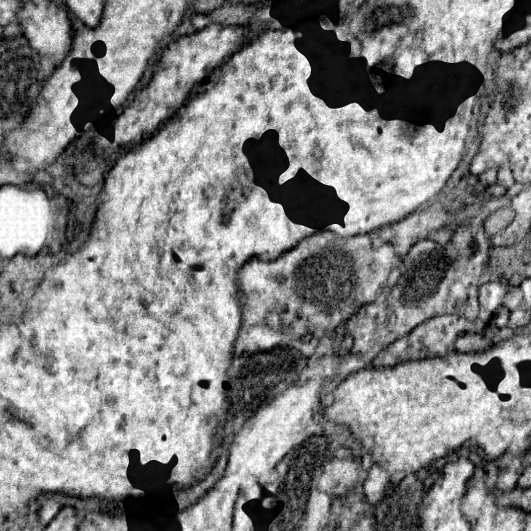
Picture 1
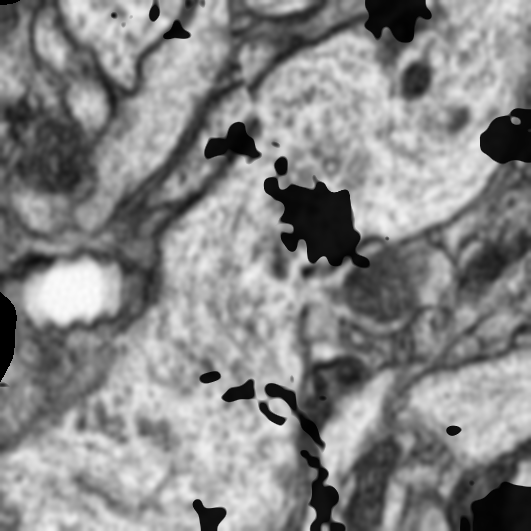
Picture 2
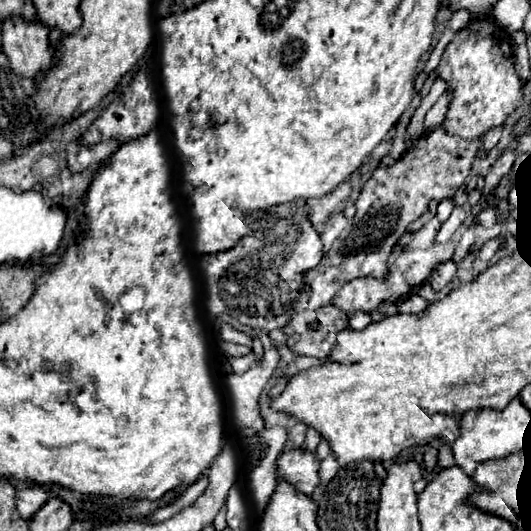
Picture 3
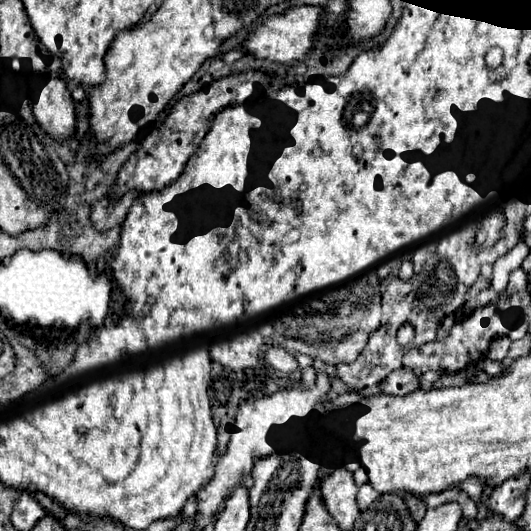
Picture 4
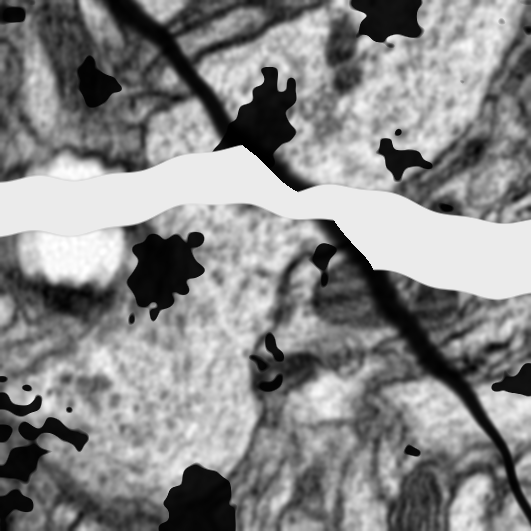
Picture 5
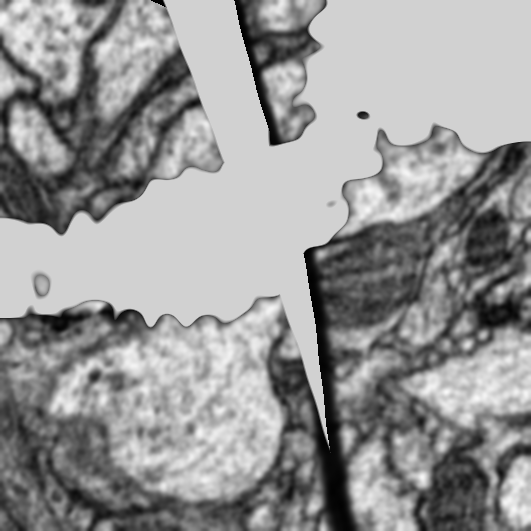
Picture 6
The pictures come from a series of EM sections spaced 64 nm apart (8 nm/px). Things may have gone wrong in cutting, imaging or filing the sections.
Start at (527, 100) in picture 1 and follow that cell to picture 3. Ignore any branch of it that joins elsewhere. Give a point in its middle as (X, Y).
(479, 62)

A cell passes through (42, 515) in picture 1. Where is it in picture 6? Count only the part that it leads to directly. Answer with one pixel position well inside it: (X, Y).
(83, 515)

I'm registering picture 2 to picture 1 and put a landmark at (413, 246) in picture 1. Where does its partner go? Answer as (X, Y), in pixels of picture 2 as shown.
(464, 247)

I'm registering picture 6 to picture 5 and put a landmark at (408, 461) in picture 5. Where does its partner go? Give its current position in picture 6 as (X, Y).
(435, 452)

